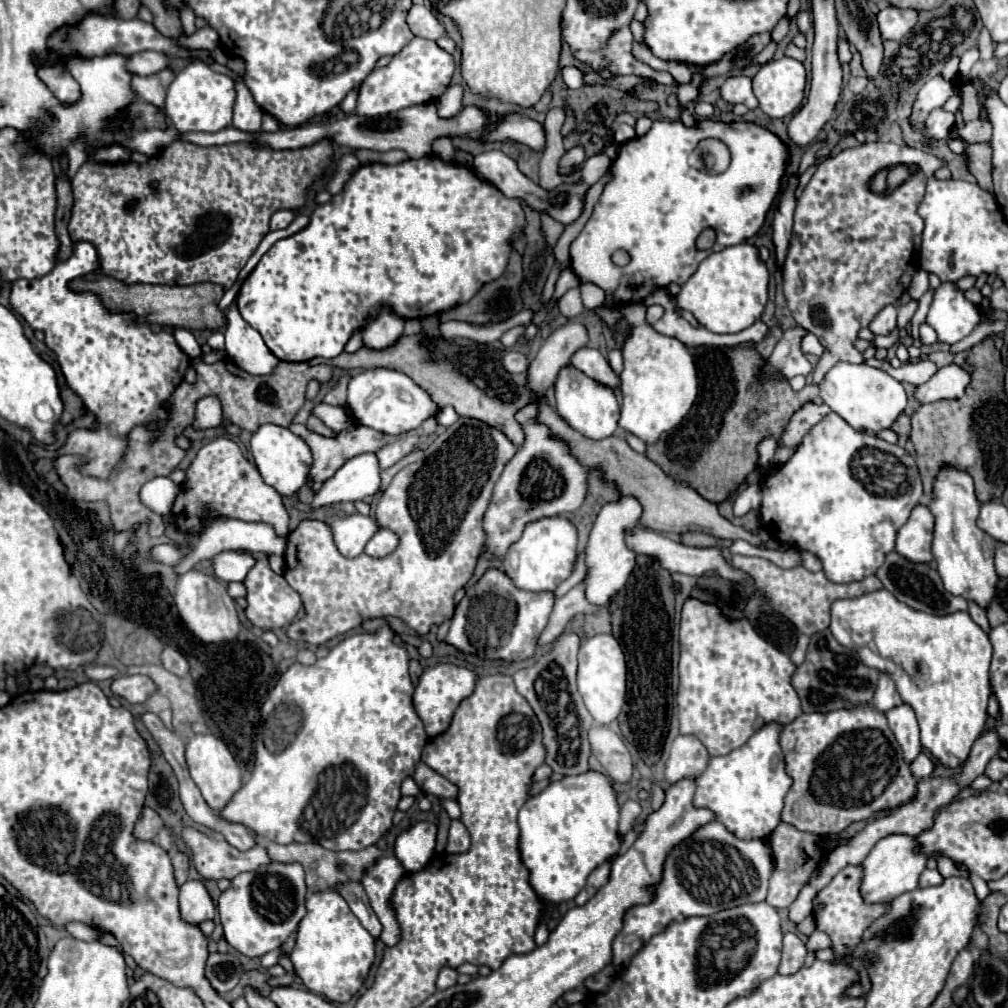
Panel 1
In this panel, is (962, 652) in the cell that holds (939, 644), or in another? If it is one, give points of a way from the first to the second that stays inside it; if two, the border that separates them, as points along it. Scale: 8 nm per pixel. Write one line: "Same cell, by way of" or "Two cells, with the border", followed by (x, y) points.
Same cell, by way of (953, 649)

